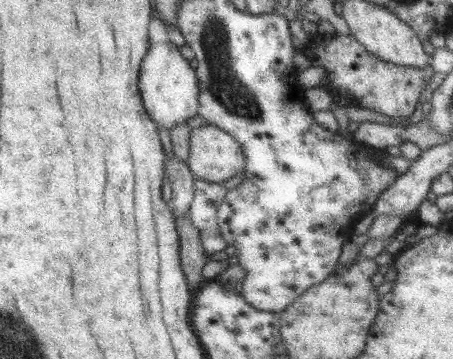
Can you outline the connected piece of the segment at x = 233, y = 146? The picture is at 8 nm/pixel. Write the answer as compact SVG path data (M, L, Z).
M206 125L190 131L188 166L192 173L209 182L223 183L246 169L243 149L235 138Z

